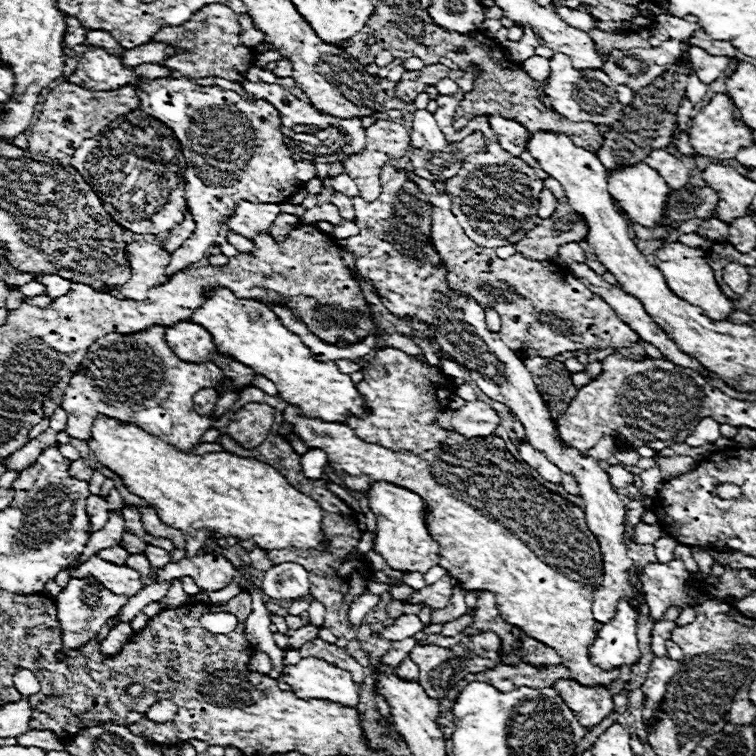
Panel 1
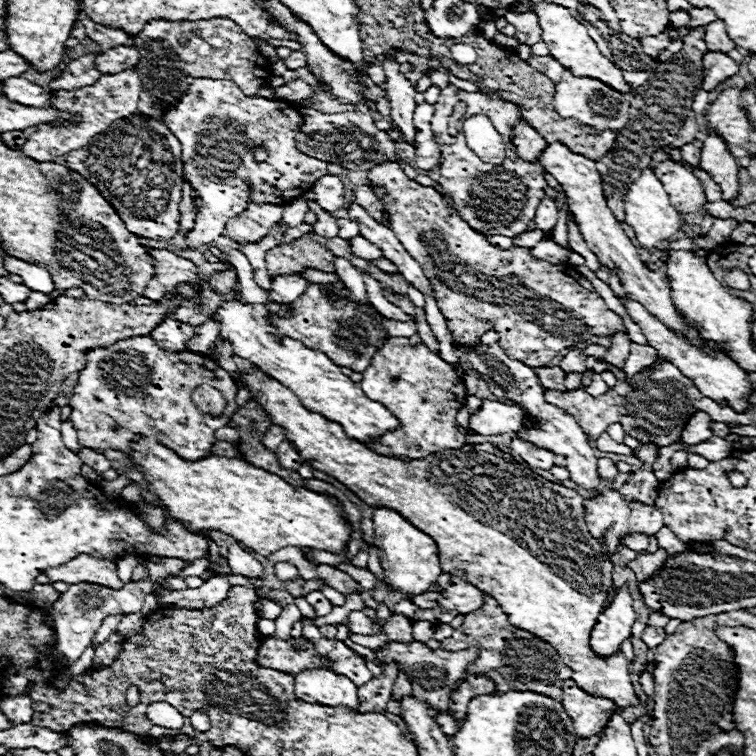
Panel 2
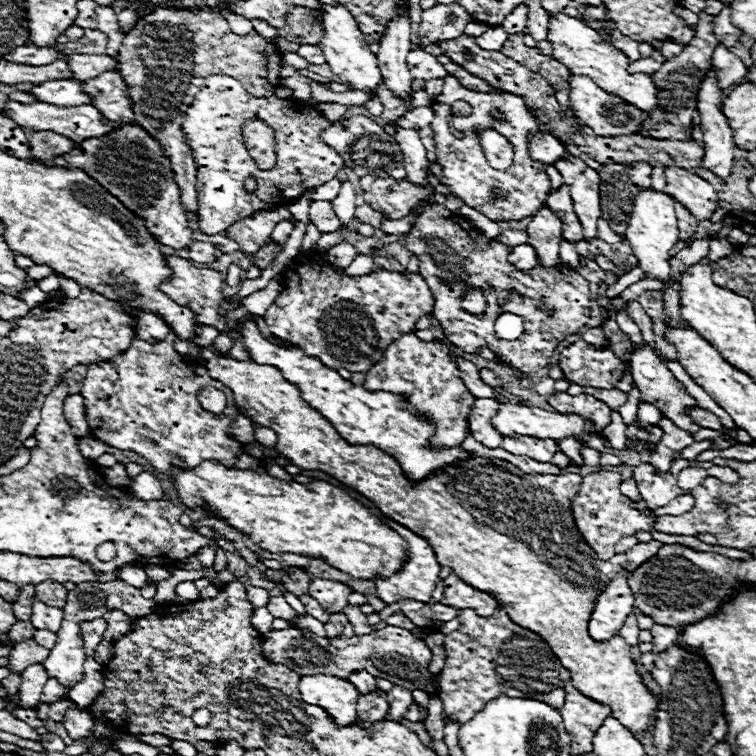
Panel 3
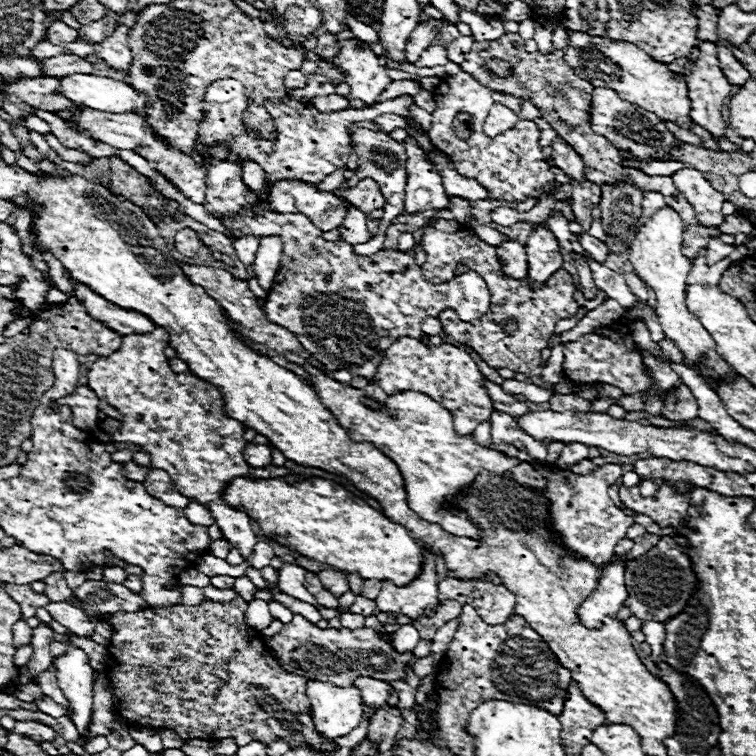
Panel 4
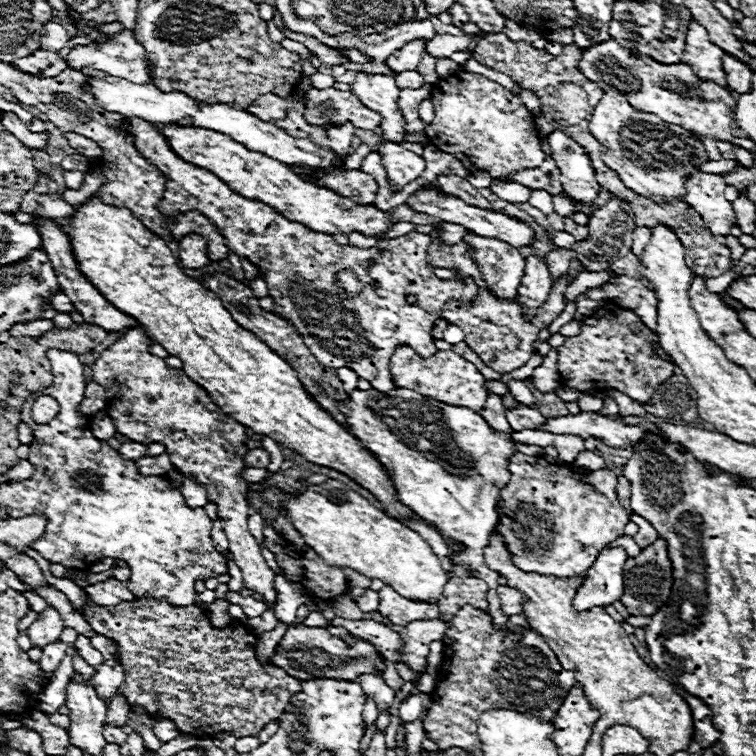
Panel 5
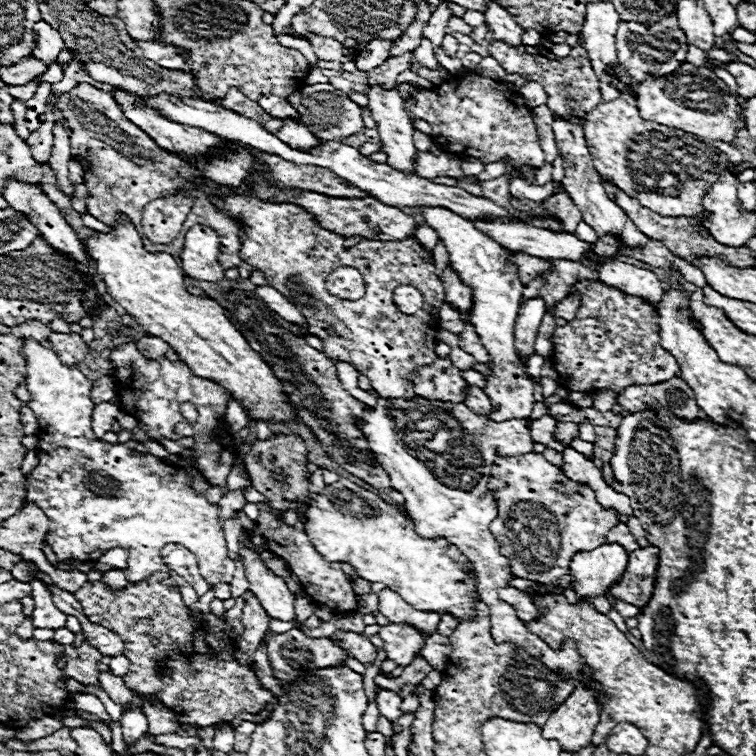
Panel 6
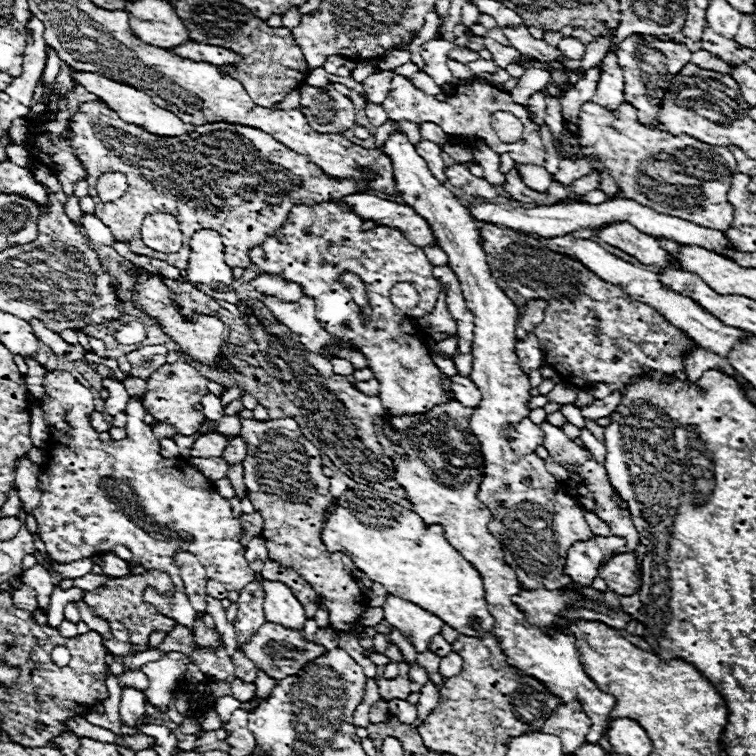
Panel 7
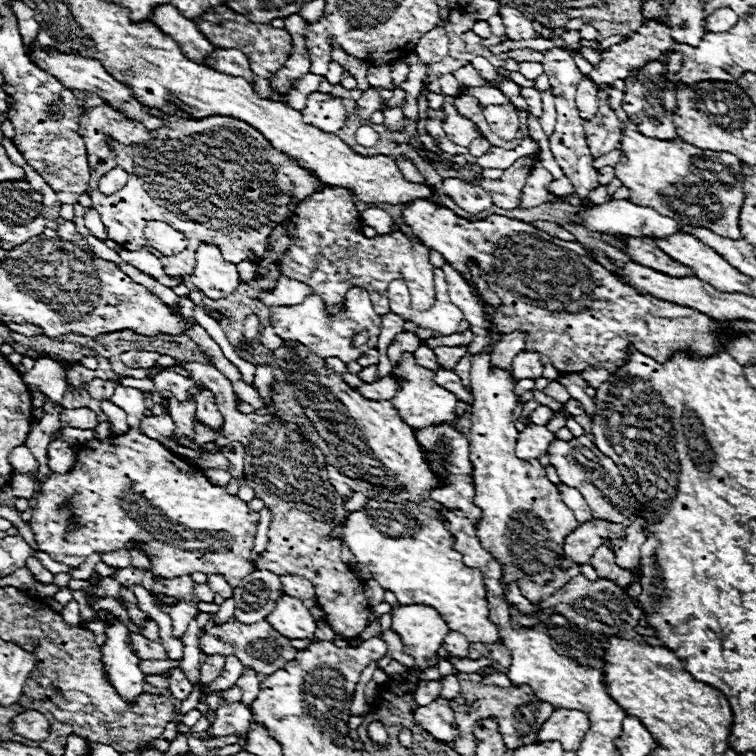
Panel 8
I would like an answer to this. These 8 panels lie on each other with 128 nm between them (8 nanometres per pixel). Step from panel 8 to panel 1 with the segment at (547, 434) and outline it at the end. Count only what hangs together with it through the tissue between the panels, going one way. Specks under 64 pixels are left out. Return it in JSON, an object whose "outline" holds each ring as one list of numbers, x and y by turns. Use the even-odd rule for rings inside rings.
{"outline":[[218,288,214,296,194,310,190,320,202,324,214,336,214,344,220,352,230,354,234,360,272,380,280,398,286,404,296,404,306,416,342,422,346,414,362,416,362,412,366,412,366,402,358,396,350,376,342,374,334,362,316,360,310,348,302,344,300,336,284,328,266,304,258,300,240,300,230,290]]}

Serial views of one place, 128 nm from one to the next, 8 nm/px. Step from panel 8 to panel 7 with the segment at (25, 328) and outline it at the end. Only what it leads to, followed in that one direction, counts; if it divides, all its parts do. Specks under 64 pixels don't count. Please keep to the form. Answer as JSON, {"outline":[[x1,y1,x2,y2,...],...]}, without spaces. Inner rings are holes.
{"outline":[[34,318,34,320,30,320,28,324,34,328,34,332,36,332,38,340,40,340,40,342,44,342,44,344,48,344,48,346,54,350,54,354,56,354,58,358,66,354,68,344,60,338,60,334,56,334,56,332,48,330,48,328,44,326,44,322,42,322,42,320,36,320,36,318]]}

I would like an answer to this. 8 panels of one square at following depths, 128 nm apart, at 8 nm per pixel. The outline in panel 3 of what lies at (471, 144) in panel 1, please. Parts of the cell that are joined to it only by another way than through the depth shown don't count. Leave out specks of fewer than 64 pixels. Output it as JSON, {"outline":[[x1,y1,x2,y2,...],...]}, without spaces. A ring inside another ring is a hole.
{"outline":[[486,130,482,134,482,148,486,154,486,160,490,162,492,168,498,170,506,170,512,164,512,146,508,144,508,140,504,136,500,136,494,130]]}

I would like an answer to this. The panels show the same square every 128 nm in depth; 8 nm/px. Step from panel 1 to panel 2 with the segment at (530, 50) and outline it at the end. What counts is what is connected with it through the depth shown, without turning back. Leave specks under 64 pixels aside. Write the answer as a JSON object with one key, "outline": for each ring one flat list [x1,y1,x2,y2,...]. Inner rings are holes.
{"outline":[[510,11,506,12,504,18,506,18,508,24,516,26,516,30,518,30,516,38,518,38,518,42,526,42,526,44,532,46,538,40,542,40,540,38,542,30,540,30,540,24,538,24,538,18,536,18,534,12,526,12,520,14,520,16,516,16,514,12]]}

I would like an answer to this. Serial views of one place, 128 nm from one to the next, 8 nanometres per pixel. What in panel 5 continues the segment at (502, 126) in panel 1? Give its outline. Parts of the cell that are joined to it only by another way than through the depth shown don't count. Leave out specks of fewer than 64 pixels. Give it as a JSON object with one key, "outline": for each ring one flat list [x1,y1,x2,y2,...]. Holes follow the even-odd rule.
{"outline":[[558,130,548,136,548,144,562,176,568,178,568,182,562,182,562,188,570,192,574,202,582,202,594,208,594,200,598,198,602,186,594,178,594,168,586,156,586,150]]}

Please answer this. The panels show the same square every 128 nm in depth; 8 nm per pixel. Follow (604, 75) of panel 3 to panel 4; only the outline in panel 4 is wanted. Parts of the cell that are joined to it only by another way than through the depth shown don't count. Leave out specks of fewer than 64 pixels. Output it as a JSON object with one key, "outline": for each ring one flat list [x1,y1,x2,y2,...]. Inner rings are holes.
{"outline":[[568,32,568,36,570,40,566,46,566,62,570,68,574,68,574,72,578,72,578,76,590,80,592,84,596,84,596,80,602,80,606,88,618,92,618,96,630,100,630,104,654,112,662,120,678,122,678,126,684,128,694,126,690,120,690,98,684,96,684,90,680,88,680,76,674,74,668,64,652,60,646,52,628,42,590,36,584,32]]}

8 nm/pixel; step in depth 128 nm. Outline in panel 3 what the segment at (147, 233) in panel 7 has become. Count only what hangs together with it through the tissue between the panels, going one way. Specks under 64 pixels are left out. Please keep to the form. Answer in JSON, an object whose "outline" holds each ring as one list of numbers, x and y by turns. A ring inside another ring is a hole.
{"outline":[[10,100,6,104,6,108,8,108,8,116,18,126,24,126,24,128,30,128,30,130,52,130,52,132,58,132,62,136,70,136,70,140,74,140,74,142,82,142,82,140,88,140,88,138,100,138,100,136,106,136,112,130,120,128,120,124,104,122,102,114,96,108,92,108,90,104,58,108,54,104,38,104,38,102,36,104,20,104,20,102],[298,256,296,262,286,268,286,276,284,276,280,282,282,282,286,288,280,290,280,296,278,296,278,298,274,300,274,304,266,310,266,314,264,314,266,324,270,326,270,330,272,330,278,338,288,340,288,342,292,342,292,344,296,344,296,346,300,346,300,348,306,348,306,354,308,354,308,356,318,356,318,358,322,360,322,364,326,364,328,368,334,368,334,370,344,368,344,370,348,370,348,372,368,372,368,370,382,358,384,350,386,350,398,336,402,336,402,334,406,334,406,332,414,332,414,330,416,330,416,320,422,318,422,316,432,314,432,310,434,310,432,292,428,290,424,278,422,278,418,272,406,272,406,270,404,270,404,272,396,272,396,270,376,268,376,270,372,270,372,272,366,274,366,276,346,276,342,268,332,266,330,262,326,262,326,260,320,258,320,256,304,256,304,258],[470,288,466,294,462,294,462,308,466,312,482,314,486,310,486,298,480,288]]}

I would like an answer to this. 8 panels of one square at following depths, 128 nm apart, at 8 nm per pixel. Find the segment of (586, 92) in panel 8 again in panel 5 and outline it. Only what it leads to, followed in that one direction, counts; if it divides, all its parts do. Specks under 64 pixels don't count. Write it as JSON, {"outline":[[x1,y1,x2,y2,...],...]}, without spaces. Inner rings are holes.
{"outline":[[606,92,602,96,592,112,588,128,592,136,602,142,604,164,618,172,626,188,638,192,640,196,650,196,650,200,654,200,656,204,684,200,686,176,698,174,700,166,710,162,710,156,700,140,686,136,684,128,678,128,676,124,666,124,654,114,638,112,618,92]]}

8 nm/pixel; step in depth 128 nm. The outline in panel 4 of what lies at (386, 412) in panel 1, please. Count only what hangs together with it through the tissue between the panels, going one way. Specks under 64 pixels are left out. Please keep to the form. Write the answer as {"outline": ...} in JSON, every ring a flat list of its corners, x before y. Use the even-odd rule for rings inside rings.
{"outline":[[398,338,386,352,382,364,378,366,378,374,374,384,378,384,386,392,402,392,416,390,432,400,438,400,446,410,454,416,454,426,460,434,470,434,480,422,488,420,492,408,492,400,488,390,484,388,486,378,474,364,474,360,452,344,442,346,424,346,416,338]]}

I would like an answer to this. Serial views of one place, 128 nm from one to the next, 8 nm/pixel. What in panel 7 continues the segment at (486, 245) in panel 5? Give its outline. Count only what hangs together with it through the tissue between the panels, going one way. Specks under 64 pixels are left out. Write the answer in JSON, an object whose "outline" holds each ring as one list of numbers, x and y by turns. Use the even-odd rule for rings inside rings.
{"outline":[[400,132,392,134,382,152,392,158,394,180,406,204,410,204,420,216,428,220,434,236,438,238,440,248,448,256,448,264,460,282,460,290,464,294,468,310,474,314,474,342,472,342,472,372,470,380,478,384,482,392,482,404,474,408,474,416,470,418,470,432,480,440,482,458,484,458,484,476,478,490,478,500,486,504,492,512,492,520,498,522,520,522,530,528,528,532,516,530,518,536,498,534,498,542,504,554,506,564,516,570,522,588,526,590,556,590,572,584,570,576,564,576,564,558,568,548,578,540,592,538,592,530,588,528,582,510,568,496,568,490,554,480,550,472,546,472,544,460,535,453,518,456,510,448,510,436,506,432,506,424,518,424,518,420,528,416,526,402,530,400,530,384,528,376,520,370,518,358,514,354,516,344,516,306,514,302,498,288,492,278,486,254,478,242,478,228,470,212,458,202,458,198,444,188,428,170,424,158,418,156,414,144],[542,550,542,552,540,552],[530,552,534,558,526,558]]}

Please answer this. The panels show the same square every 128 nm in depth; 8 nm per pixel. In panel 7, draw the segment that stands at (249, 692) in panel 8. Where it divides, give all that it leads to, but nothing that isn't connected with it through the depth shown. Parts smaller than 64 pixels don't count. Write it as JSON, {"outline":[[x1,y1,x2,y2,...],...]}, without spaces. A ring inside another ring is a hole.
{"outline":[[236,650,232,662,234,662,234,666,236,666,236,678,246,680,246,682,250,682,250,684,256,682,256,678,258,678,258,668,256,668,256,664,250,662,240,650]]}

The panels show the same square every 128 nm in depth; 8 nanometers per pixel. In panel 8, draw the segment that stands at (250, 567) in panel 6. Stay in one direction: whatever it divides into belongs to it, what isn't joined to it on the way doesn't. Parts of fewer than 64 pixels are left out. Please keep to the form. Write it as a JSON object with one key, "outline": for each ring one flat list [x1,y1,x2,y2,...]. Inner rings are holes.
{"outline":[[282,596,278,606,270,616,266,616,270,626,280,632,282,636,288,638,300,638,300,640,314,640,314,634,318,630,318,622,310,616,308,608,292,598,292,596]]}

